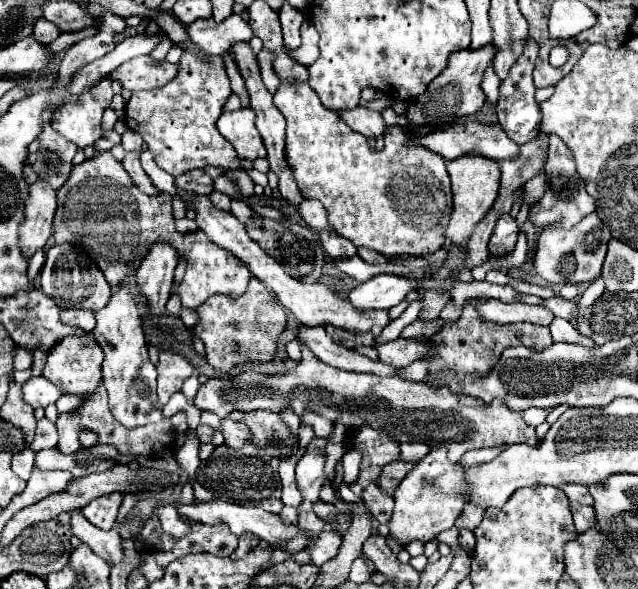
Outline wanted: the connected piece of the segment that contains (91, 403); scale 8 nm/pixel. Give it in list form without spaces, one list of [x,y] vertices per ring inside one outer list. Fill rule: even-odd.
[[[99,382],[97,390],[83,400],[83,404],[73,410],[73,412],[63,412],[57,418],[57,430],[59,430],[59,444],[57,448],[63,454],[75,454],[77,450],[81,450],[81,442],[79,436],[81,432],[89,430],[95,432],[99,436],[99,444],[111,444],[115,446],[121,454],[131,454],[131,456],[145,456],[145,458],[161,458],[161,456],[171,456],[175,454],[177,446],[175,446],[175,430],[171,424],[169,416],[163,416],[161,422],[157,424],[145,424],[145,426],[137,426],[137,428],[125,428],[121,426],[121,422],[117,422],[109,410],[107,404],[107,390],[103,386],[103,382]]]

